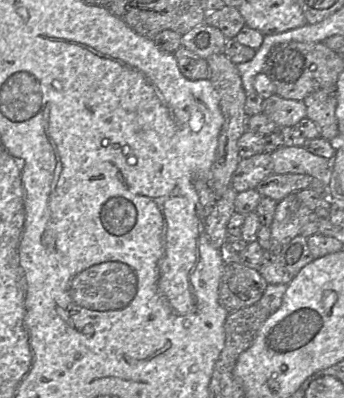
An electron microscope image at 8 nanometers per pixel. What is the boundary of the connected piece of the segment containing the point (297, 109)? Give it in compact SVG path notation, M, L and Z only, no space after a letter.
M276 94L262 103L264 113L279 128L296 126L306 118L306 106L303 101L284 99Z

